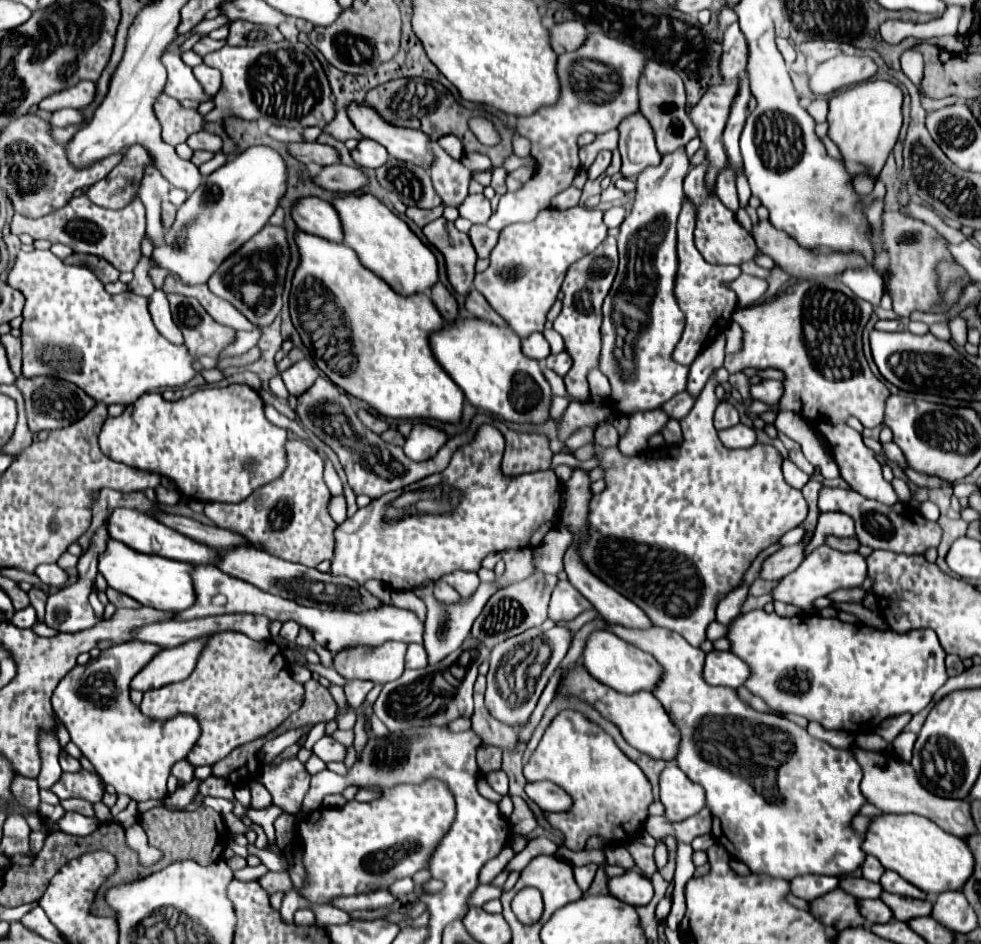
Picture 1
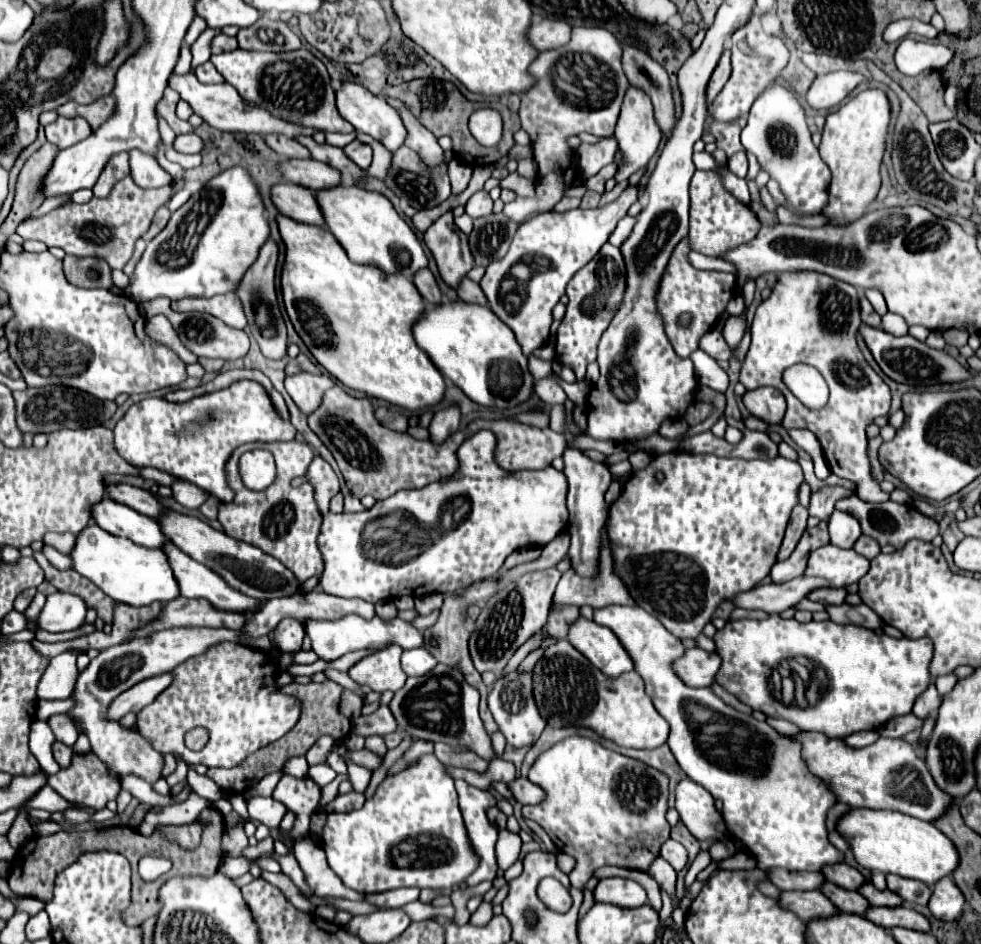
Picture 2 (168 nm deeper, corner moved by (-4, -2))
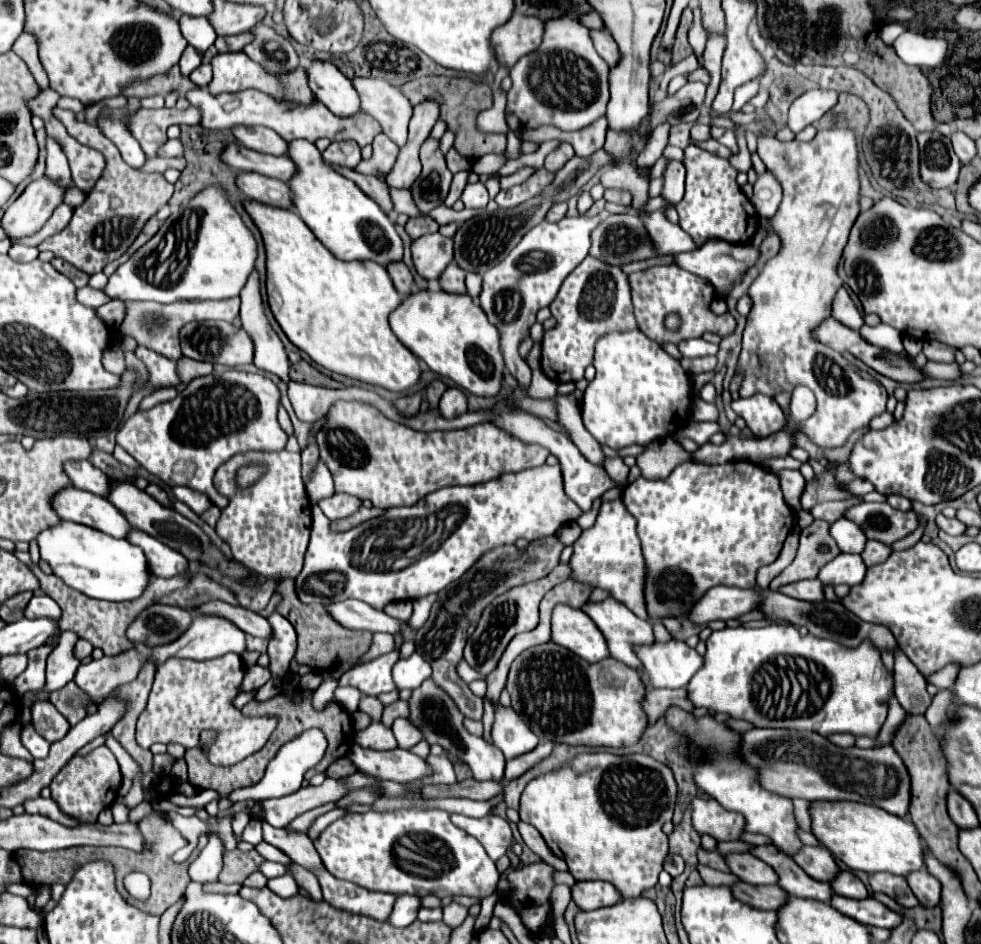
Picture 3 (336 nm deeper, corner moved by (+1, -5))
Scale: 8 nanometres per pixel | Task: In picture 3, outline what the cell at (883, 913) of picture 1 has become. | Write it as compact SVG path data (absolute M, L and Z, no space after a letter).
M762 845L762 847L750 849L750 853L758 859L762 859L764 863L768 863L780 875L778 885L782 889L786 889L790 895L830 903L830 899L834 895L830 883L820 883L820 881L812 879L810 875L804 873L802 867L798 867L798 863L794 859L790 859L788 855L784 855L776 847Z

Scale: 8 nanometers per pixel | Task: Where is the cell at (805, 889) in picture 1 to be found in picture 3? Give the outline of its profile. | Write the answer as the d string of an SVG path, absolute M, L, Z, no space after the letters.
M732 853L726 857L726 863L734 875L750 885L778 885L776 871L750 853Z

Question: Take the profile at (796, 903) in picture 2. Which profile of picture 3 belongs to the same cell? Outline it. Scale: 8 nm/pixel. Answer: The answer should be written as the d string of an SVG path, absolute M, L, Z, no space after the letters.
M744 881L736 883L732 891L740 901L750 903L752 907L764 911L780 911L780 907L784 907L784 903L788 903L790 897L778 885L748 885Z

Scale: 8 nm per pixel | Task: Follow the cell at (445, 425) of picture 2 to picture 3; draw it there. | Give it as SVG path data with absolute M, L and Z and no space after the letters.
M446 389L440 399L440 413L444 419L454 419L466 413L466 395L460 389Z

